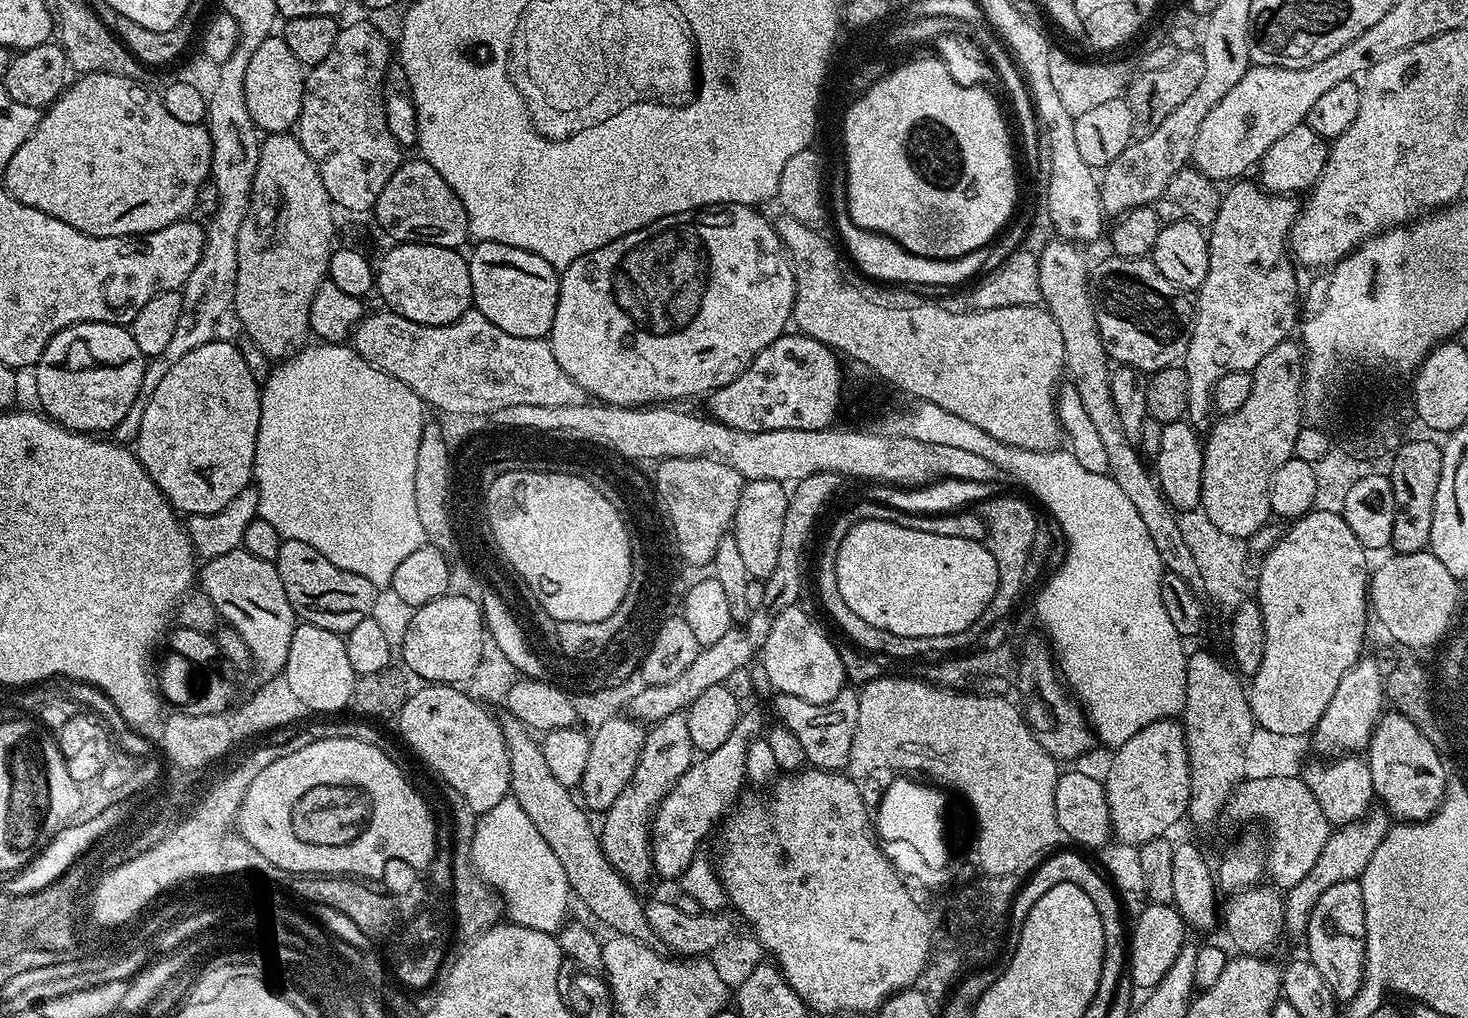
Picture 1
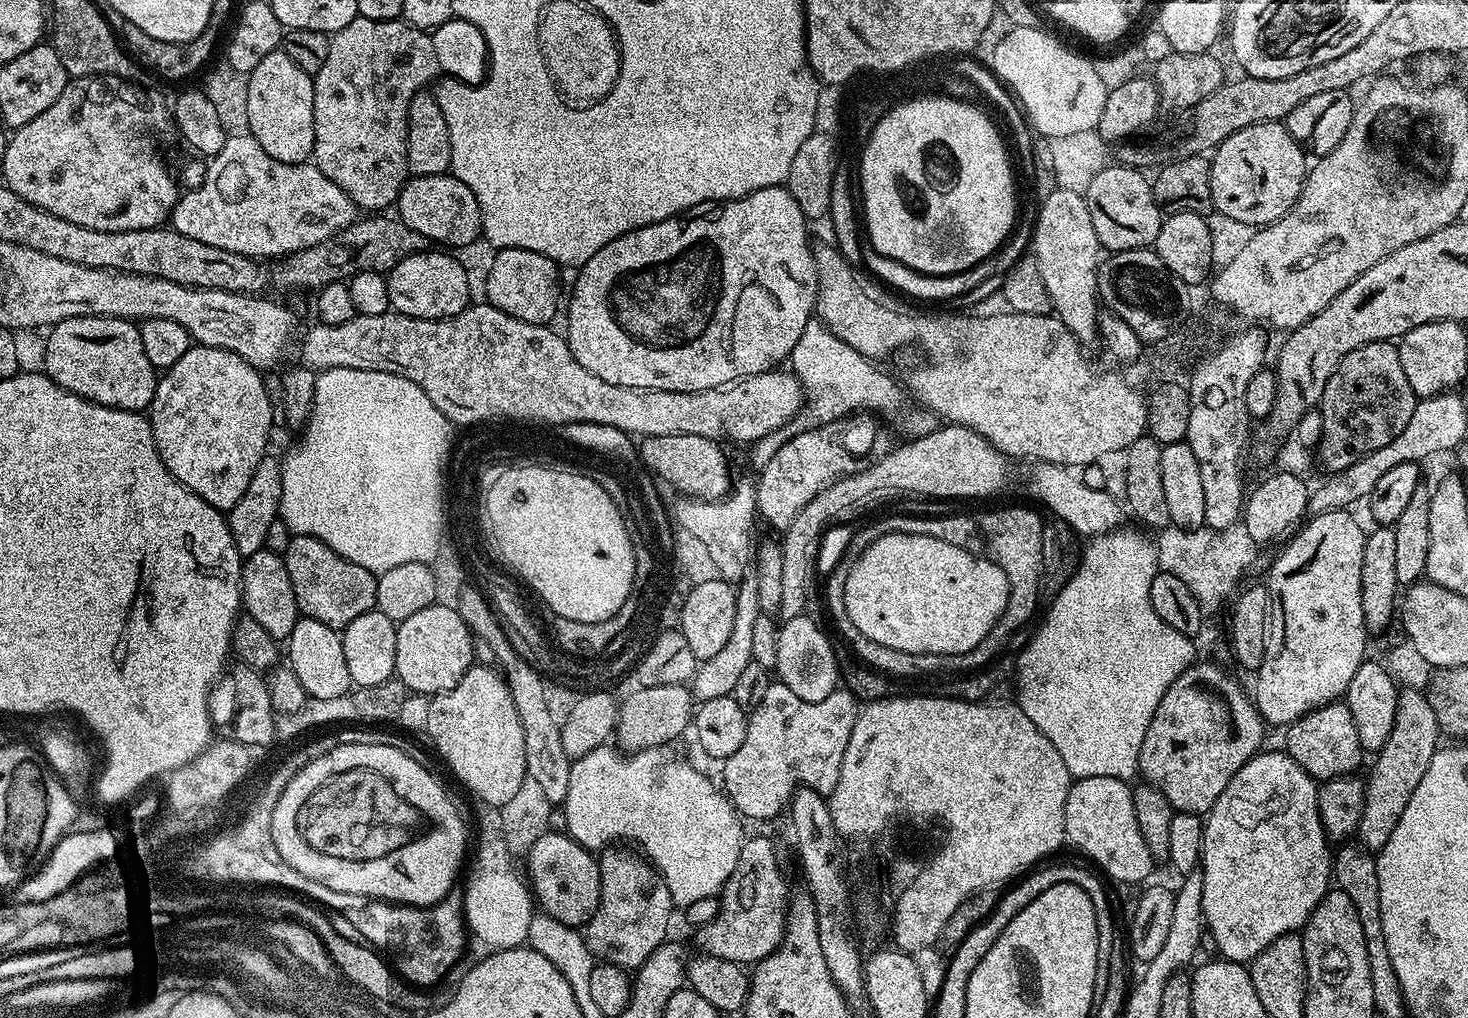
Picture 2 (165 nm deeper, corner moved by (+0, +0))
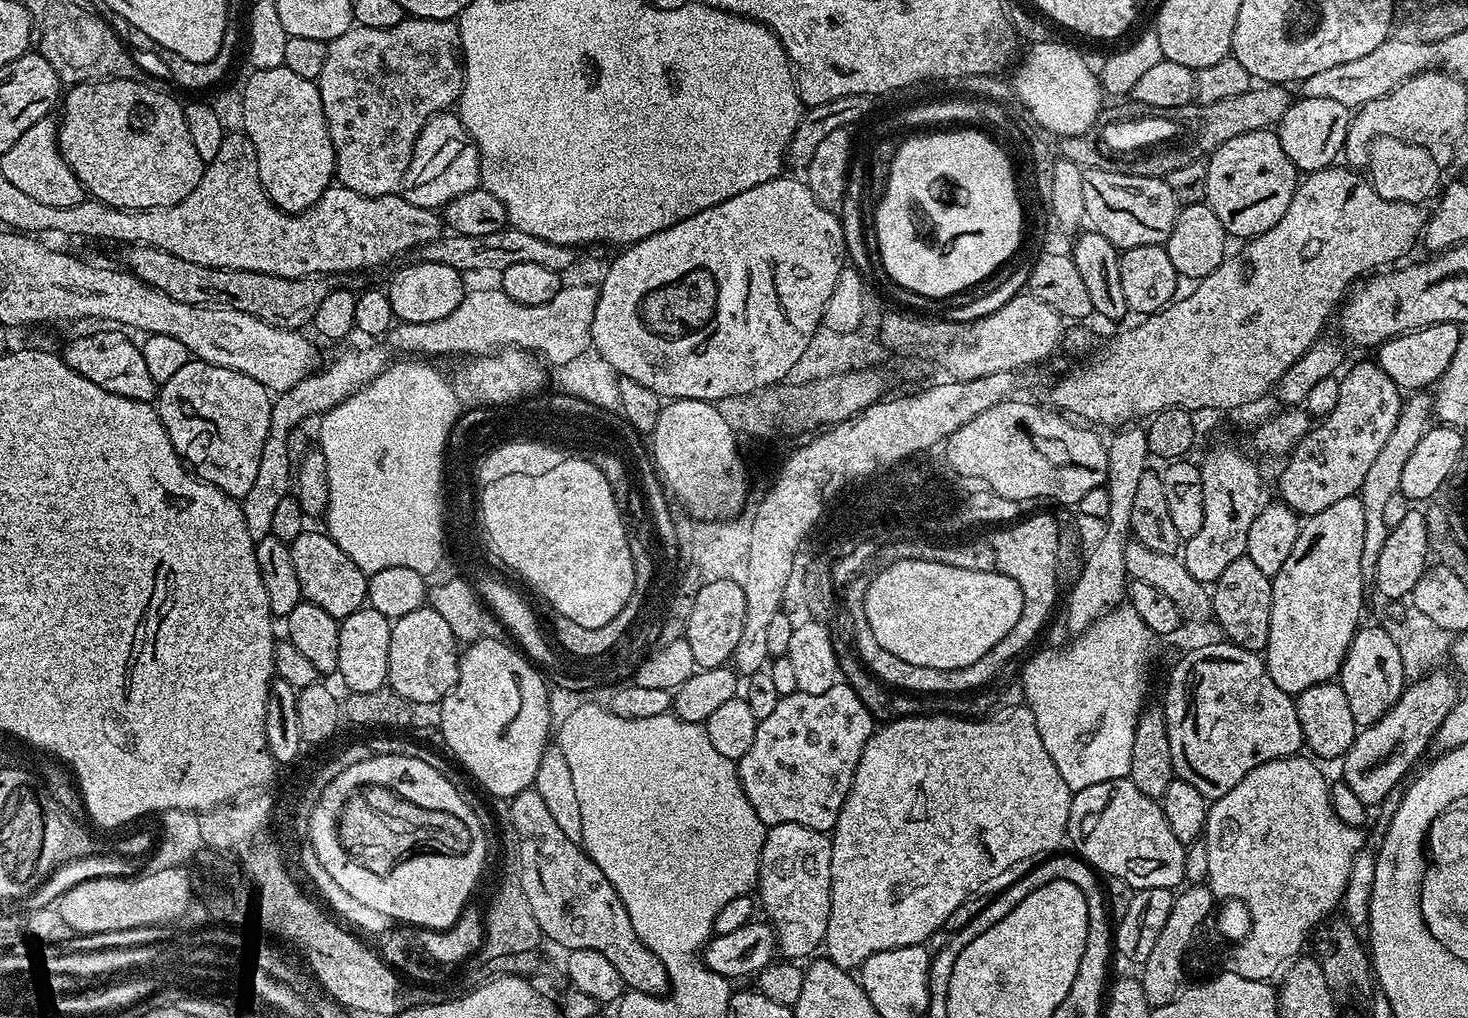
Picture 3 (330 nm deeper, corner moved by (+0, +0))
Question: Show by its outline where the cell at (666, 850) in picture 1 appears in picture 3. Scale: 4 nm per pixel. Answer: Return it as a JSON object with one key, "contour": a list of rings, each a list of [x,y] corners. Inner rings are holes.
{"contour":[[[843,682],[830,686],[826,694],[806,694],[798,690],[782,696],[774,710],[758,721],[754,743],[738,761],[740,785],[750,806],[754,806],[754,814],[758,814],[766,826],[797,824],[831,833],[846,802],[846,794],[852,789],[858,758],[862,758],[862,750],[873,731],[874,721],[866,706],[862,706],[862,698],[858,698],[851,686]]]}

